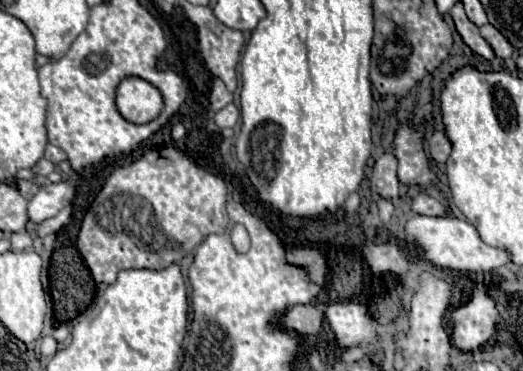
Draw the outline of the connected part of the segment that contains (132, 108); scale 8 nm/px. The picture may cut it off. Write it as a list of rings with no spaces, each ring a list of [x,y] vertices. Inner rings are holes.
[[[130,76],[120,82],[116,92],[116,106],[127,121],[145,124],[155,119],[162,110],[162,94],[150,82]]]

